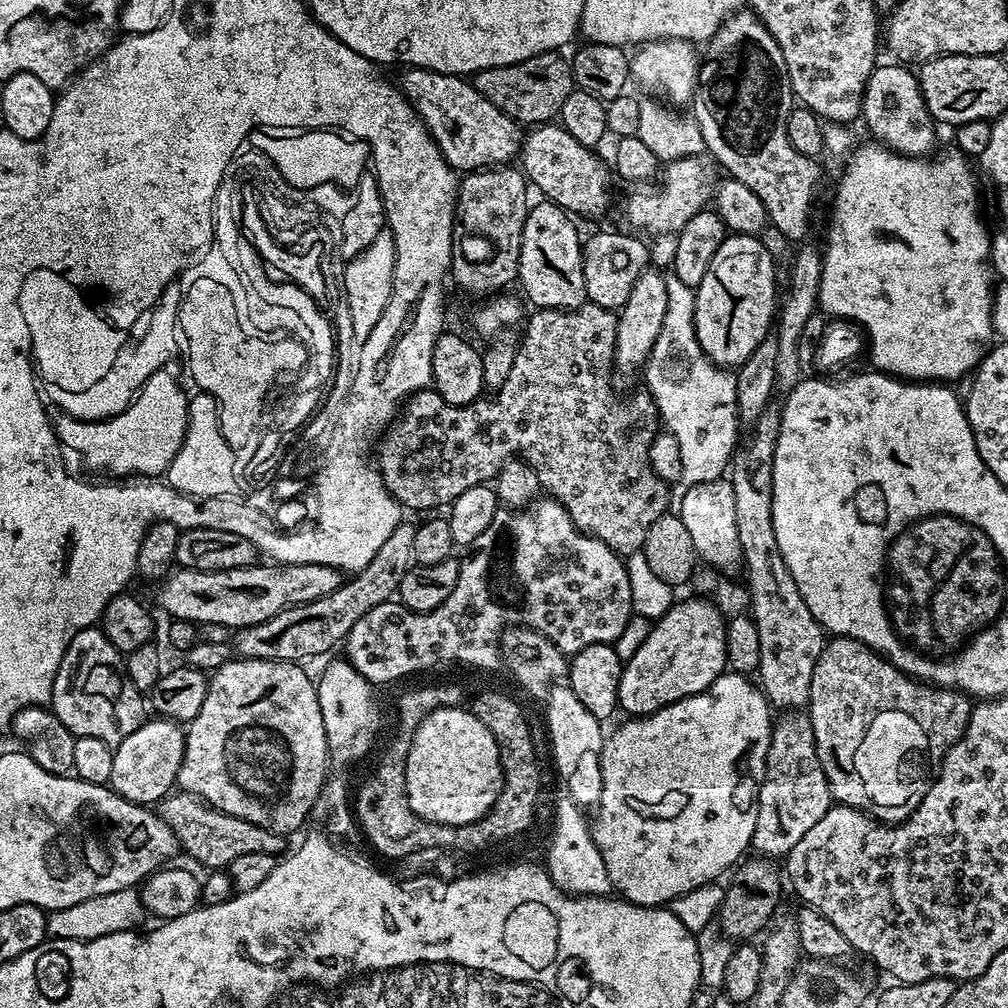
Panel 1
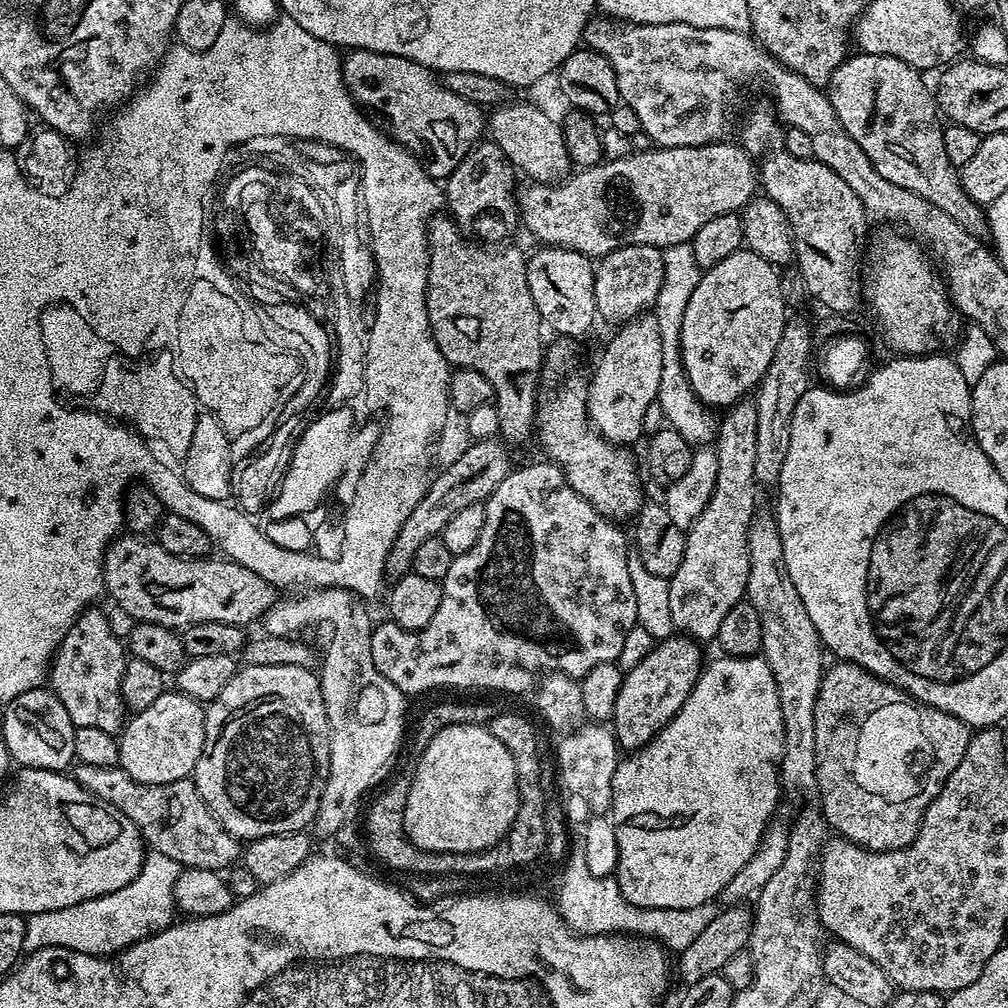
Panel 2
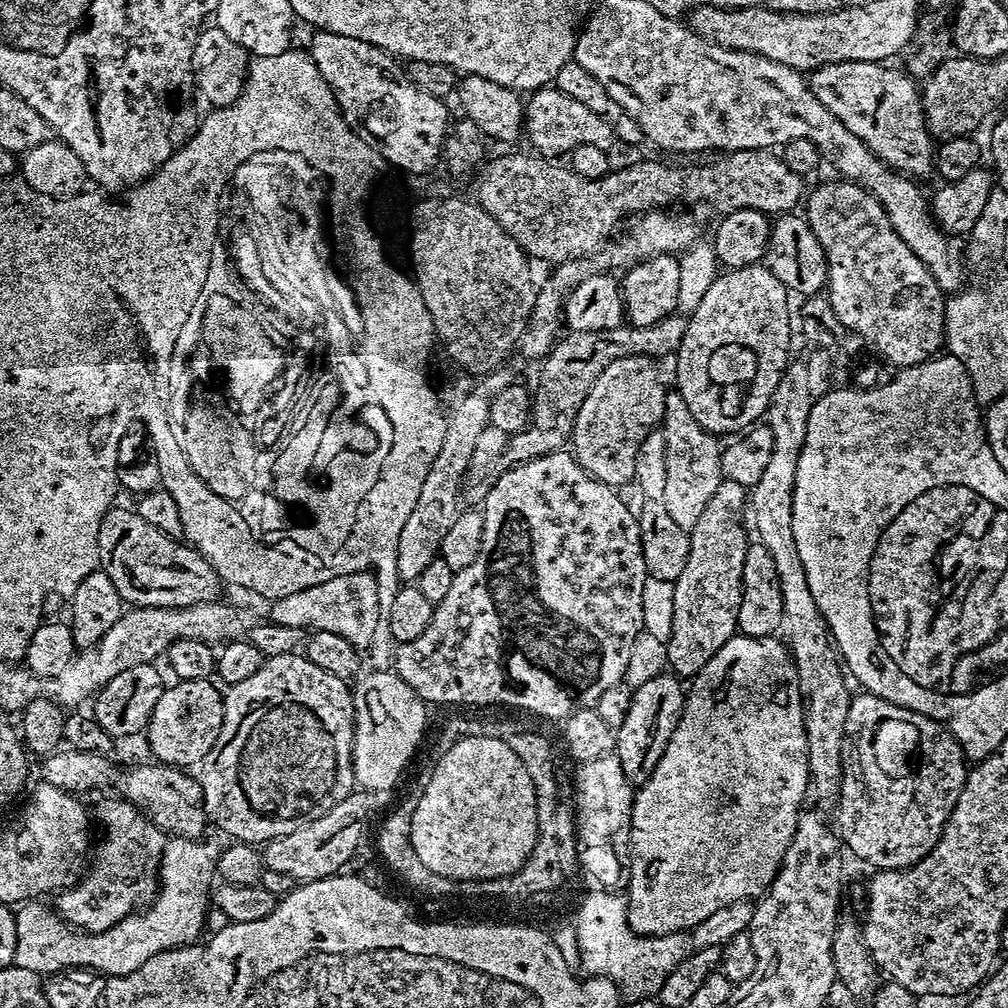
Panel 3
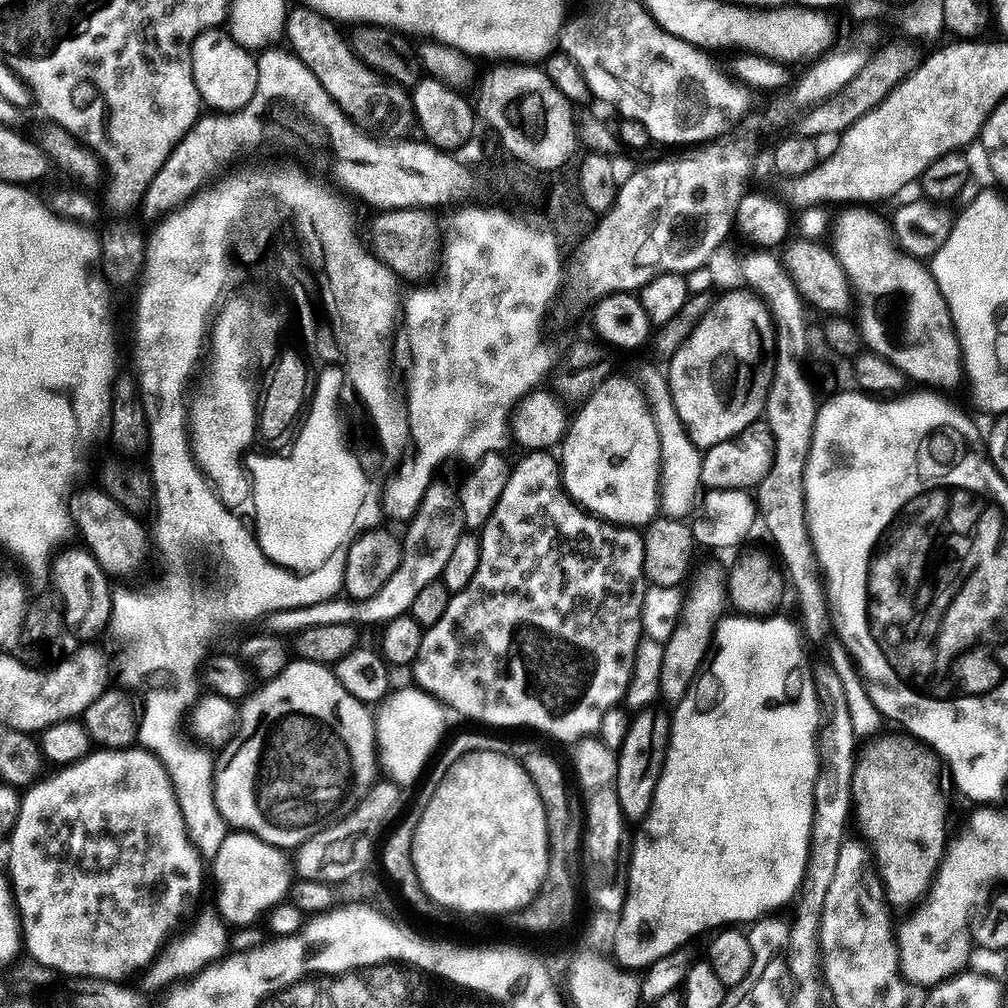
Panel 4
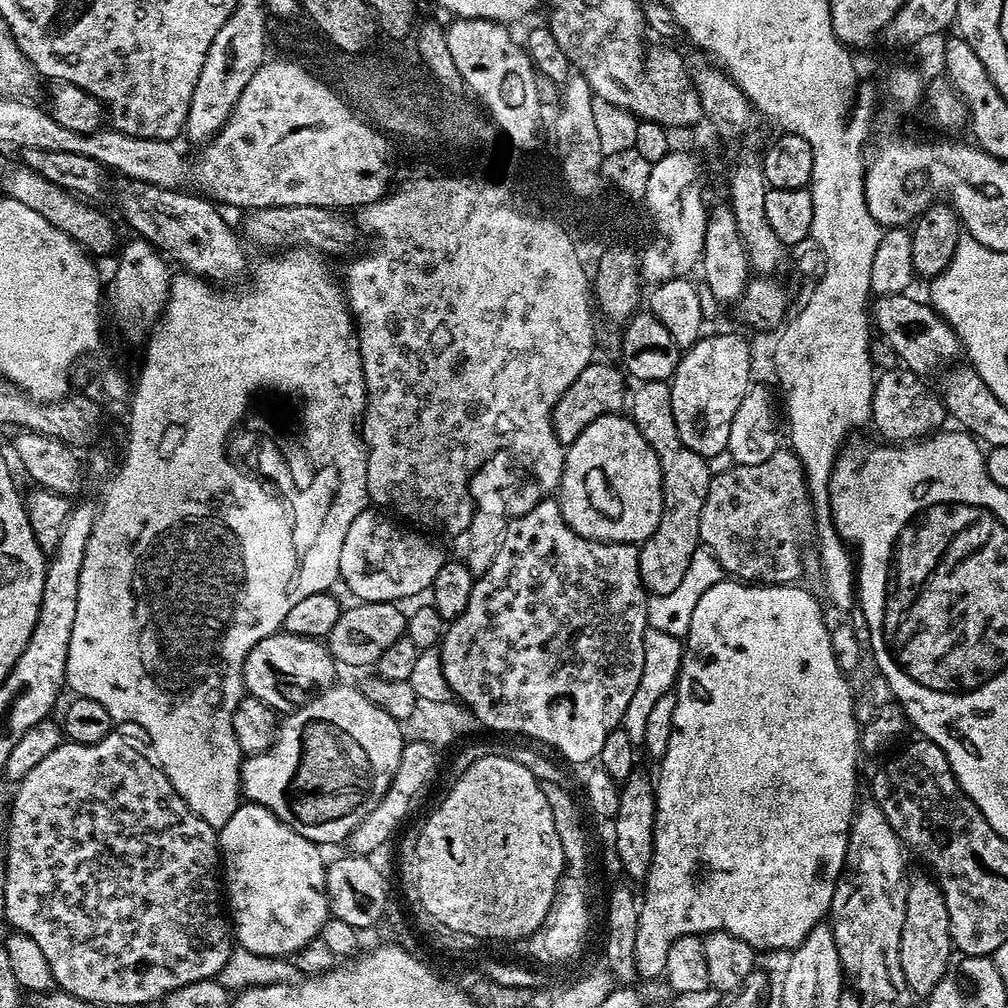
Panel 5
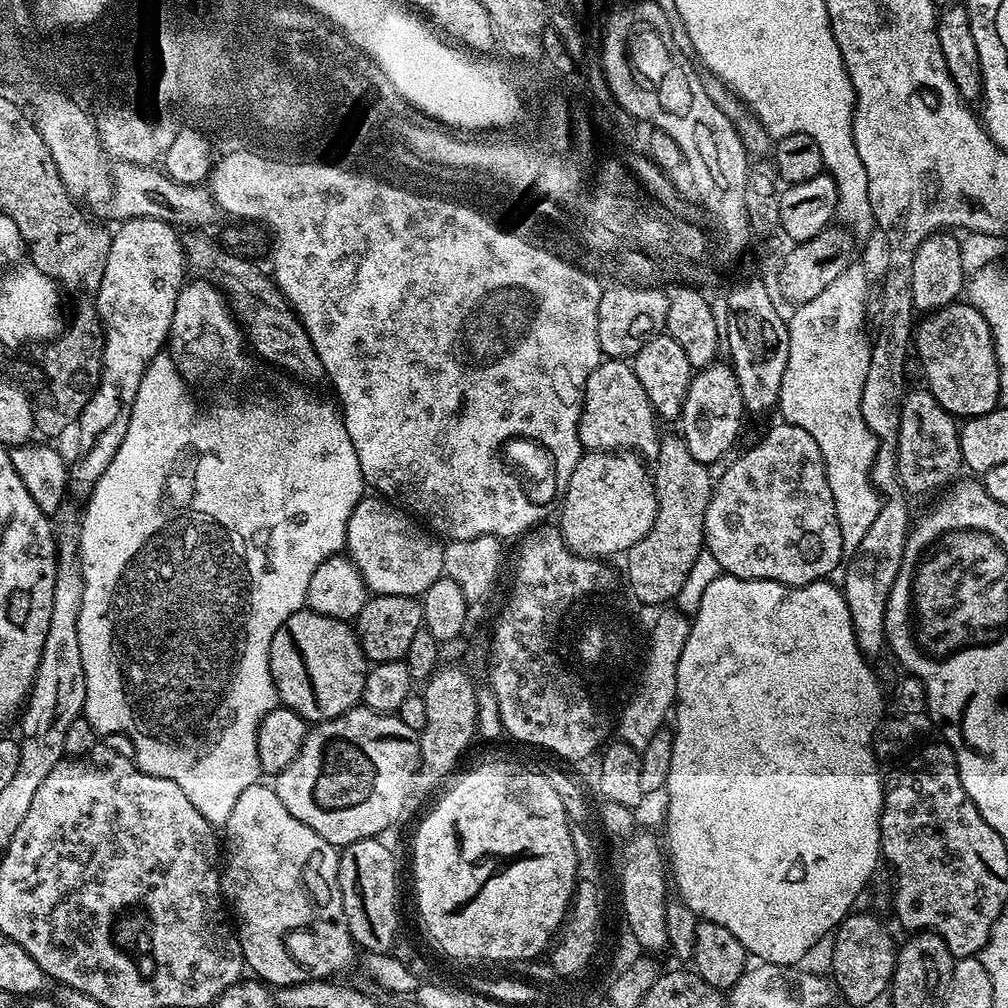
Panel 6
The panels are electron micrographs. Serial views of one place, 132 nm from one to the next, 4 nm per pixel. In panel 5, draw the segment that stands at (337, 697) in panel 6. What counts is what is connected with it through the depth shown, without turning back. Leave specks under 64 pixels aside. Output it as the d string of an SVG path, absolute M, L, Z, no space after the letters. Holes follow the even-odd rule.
M283 630L275 632L273 636L262 638L262 642L258 642L258 646L254 646L246 654L244 690L247 695L258 698L258 702L262 702L273 712L280 714L280 706L284 704L284 698L280 698L280 680L276 680L278 670L292 674L296 680L302 678L304 686L308 680L310 694L312 694L317 690L329 687L337 679L338 665L332 659L332 655L328 653L327 643L324 643L318 650L316 640L311 640L305 636L291 636L290 633Z

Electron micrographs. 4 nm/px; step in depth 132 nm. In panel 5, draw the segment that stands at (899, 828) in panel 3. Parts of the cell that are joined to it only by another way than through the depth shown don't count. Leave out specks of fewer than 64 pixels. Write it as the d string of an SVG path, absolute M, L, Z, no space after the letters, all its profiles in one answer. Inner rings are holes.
M925 876L911 877L908 880L906 914L902 922L902 942L900 943L902 974L906 974L906 982L912 993L920 998L927 998L934 990L934 986L938 986L940 979L950 970L948 959L954 956L954 945L950 934L952 913L946 910L940 885L935 879Z

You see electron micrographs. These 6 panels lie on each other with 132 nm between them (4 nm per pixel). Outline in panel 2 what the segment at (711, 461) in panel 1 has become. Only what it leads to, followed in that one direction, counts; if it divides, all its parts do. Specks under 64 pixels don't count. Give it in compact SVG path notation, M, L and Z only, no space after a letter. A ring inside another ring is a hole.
M691 243L675 244L663 249L664 274L662 276L662 290L654 305L654 315L658 322L658 334L662 334L662 382L658 401L664 411L664 419L670 427L685 439L691 446L708 446L717 437L718 420L713 409L703 404L694 394L684 373L684 360L680 357L680 331L682 318L686 314L686 306L690 302L690 294L698 287L702 269L694 258Z

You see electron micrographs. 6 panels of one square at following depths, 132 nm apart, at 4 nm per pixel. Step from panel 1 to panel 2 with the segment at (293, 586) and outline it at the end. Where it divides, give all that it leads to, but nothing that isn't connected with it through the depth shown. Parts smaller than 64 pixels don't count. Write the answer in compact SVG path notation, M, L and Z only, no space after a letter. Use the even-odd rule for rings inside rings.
M131 534L121 535L119 538L112 541L108 545L108 550L104 554L104 588L112 595L112 600L125 612L128 616L133 616L131 619L136 622L143 622L146 624L161 624L173 630L183 630L189 624L197 624L198 622L226 622L227 624L239 624L241 626L248 626L251 620L259 621L264 613L270 610L272 604L278 600L277 585L271 584L266 578L262 578L258 574L254 574L254 570L250 570L246 566L236 563L234 560L227 558L219 558L220 560L212 560L213 558L185 558L182 556L175 556L166 550L162 550L160 545L155 542L149 542L147 539Z

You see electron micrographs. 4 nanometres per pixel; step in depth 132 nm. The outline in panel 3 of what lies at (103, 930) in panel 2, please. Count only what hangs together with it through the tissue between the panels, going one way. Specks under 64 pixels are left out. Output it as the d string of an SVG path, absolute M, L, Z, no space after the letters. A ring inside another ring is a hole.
M208 839L165 843L155 900L149 907L122 918L122 922L105 932L81 932L71 924L64 923L50 908L43 908L40 905L43 903L21 903L14 912L15 967L41 974L61 970L91 970L96 974L104 972L105 977L125 976L138 970L142 962L150 962L154 954L197 943L204 928L204 915L210 911L210 893L214 888L212 876L214 880L222 851L222 844Z

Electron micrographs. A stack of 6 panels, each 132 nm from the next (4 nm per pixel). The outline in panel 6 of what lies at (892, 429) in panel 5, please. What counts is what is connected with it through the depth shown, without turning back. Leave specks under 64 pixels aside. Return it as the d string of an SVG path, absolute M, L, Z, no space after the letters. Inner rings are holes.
M922 388L909 391L900 408L897 438L897 472L905 493L911 497L924 496L945 489L961 475L962 469L959 425L955 417L931 392Z

